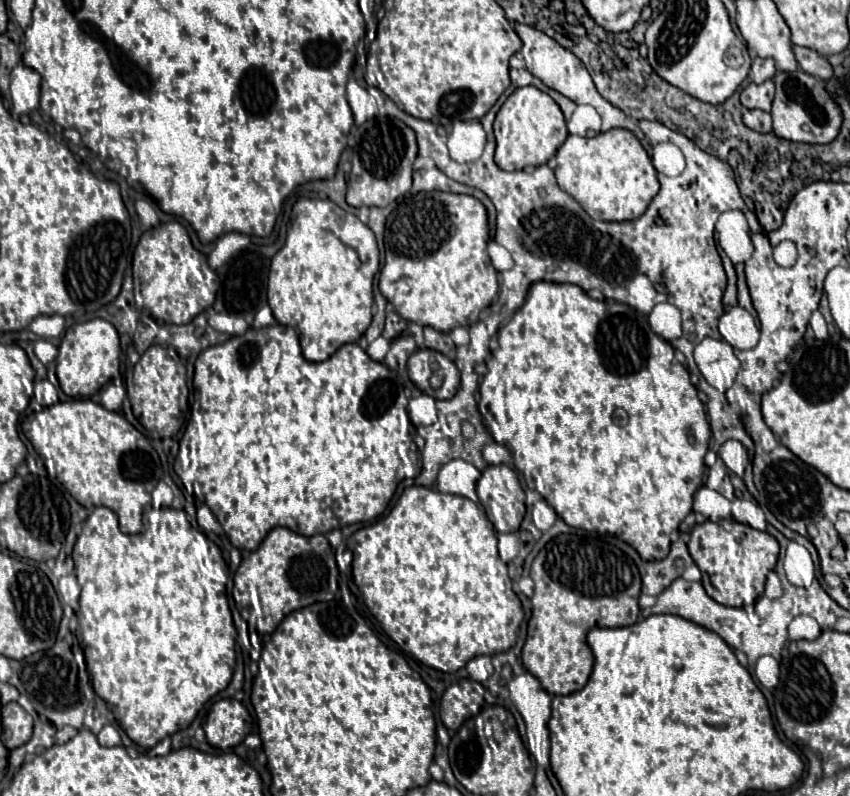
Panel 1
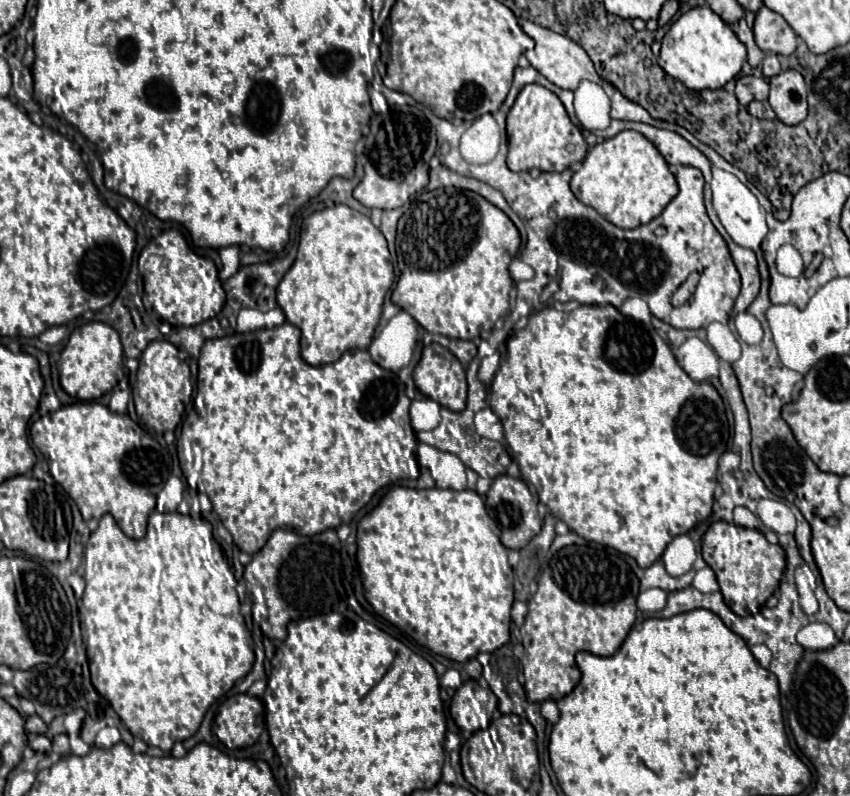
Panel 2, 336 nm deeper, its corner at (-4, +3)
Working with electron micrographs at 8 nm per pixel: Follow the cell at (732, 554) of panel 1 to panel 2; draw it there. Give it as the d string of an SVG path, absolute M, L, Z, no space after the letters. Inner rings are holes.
M726 521L710 525L702 541L702 557L716 573L726 605L740 617L755 615L760 611L760 607L778 589L786 567L786 555L780 545L768 543L758 529L746 529Z

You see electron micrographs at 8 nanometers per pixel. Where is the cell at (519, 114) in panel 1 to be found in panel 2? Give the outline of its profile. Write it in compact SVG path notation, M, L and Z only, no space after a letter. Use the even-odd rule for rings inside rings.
M526 85L512 105L508 119L508 167L512 171L564 171L586 157L588 145L582 131L570 121L562 101L542 85Z

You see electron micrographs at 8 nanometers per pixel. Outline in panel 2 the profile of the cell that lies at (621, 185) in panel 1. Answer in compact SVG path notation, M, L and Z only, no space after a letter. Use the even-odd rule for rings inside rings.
M636 131L618 133L594 145L582 161L582 169L574 173L570 187L584 205L594 207L606 221L622 229L636 229L638 225L650 223L678 195L678 183L668 163L660 157L660 151Z

